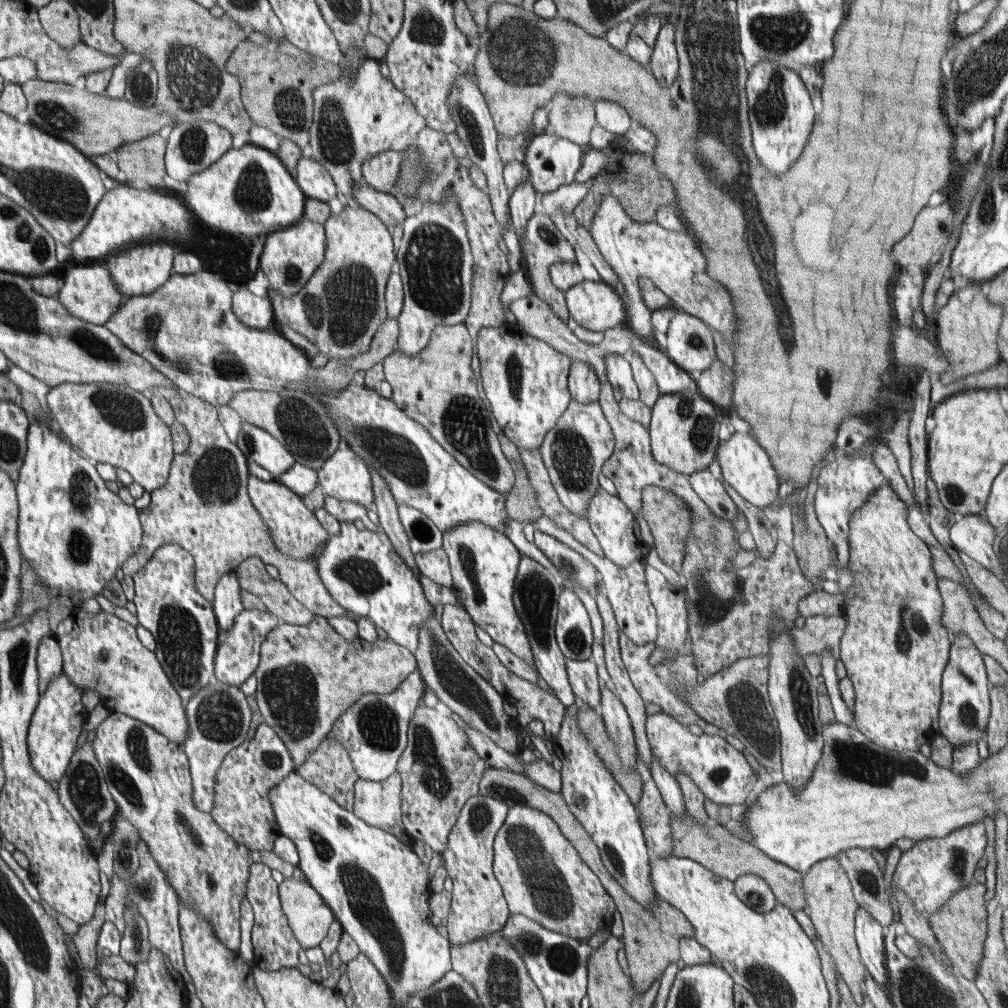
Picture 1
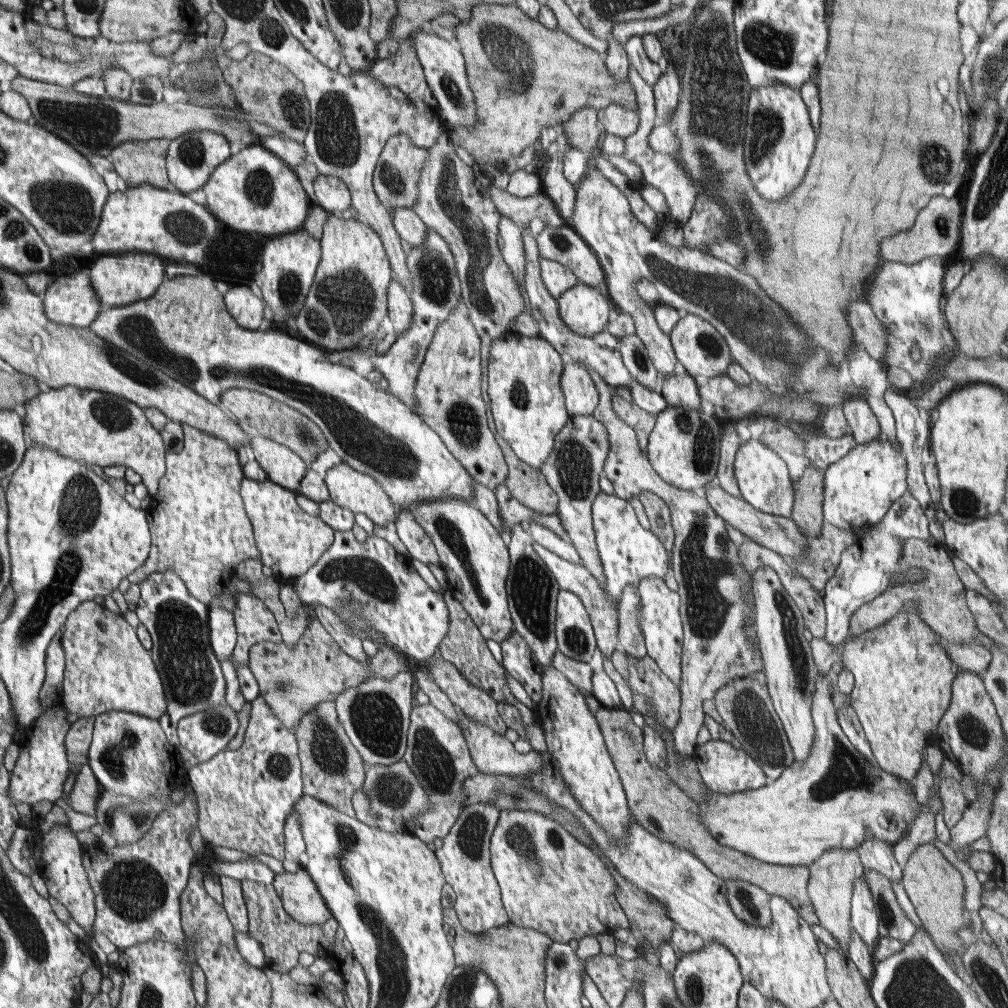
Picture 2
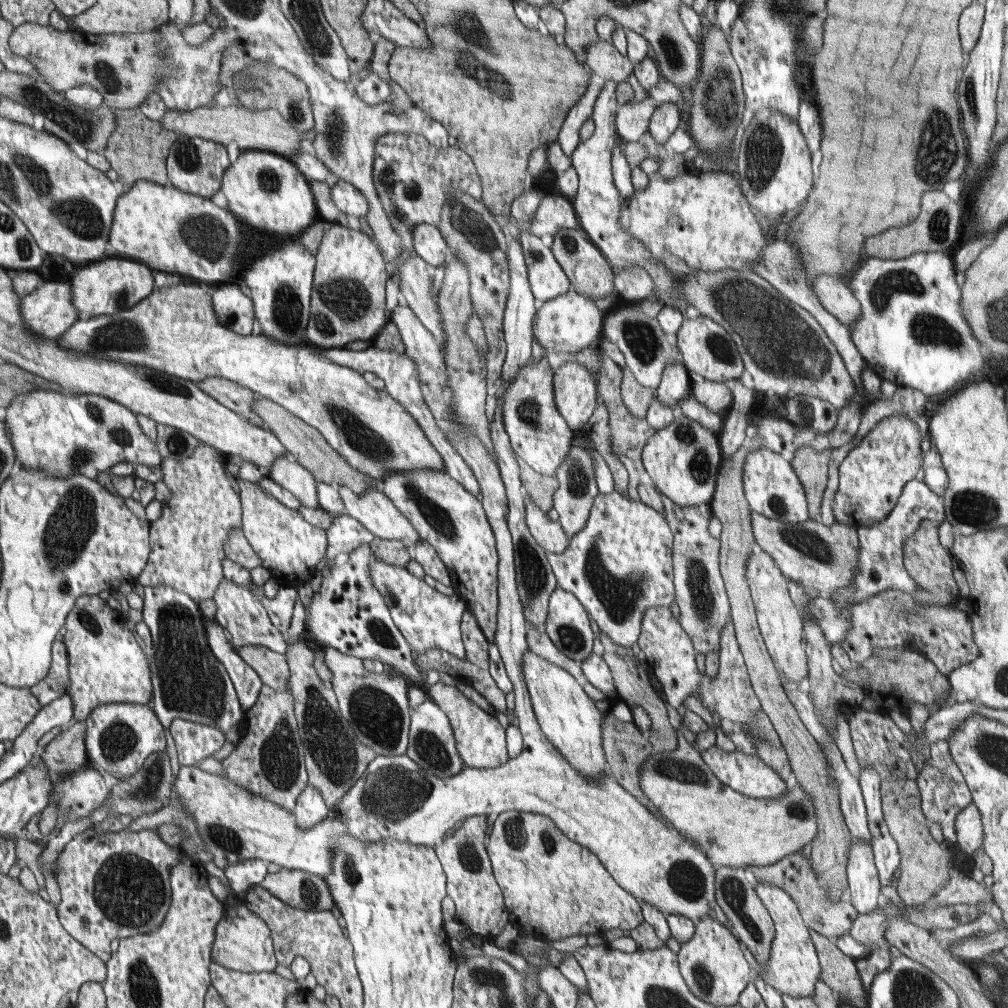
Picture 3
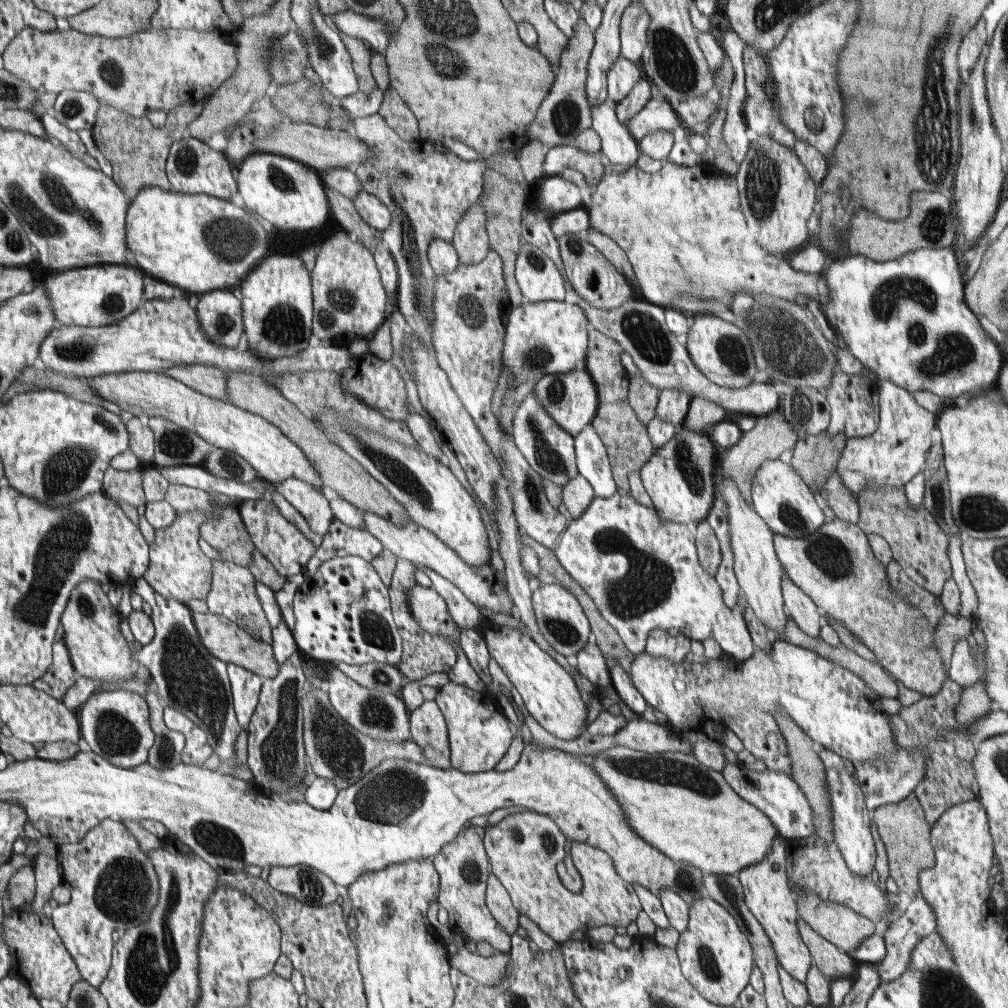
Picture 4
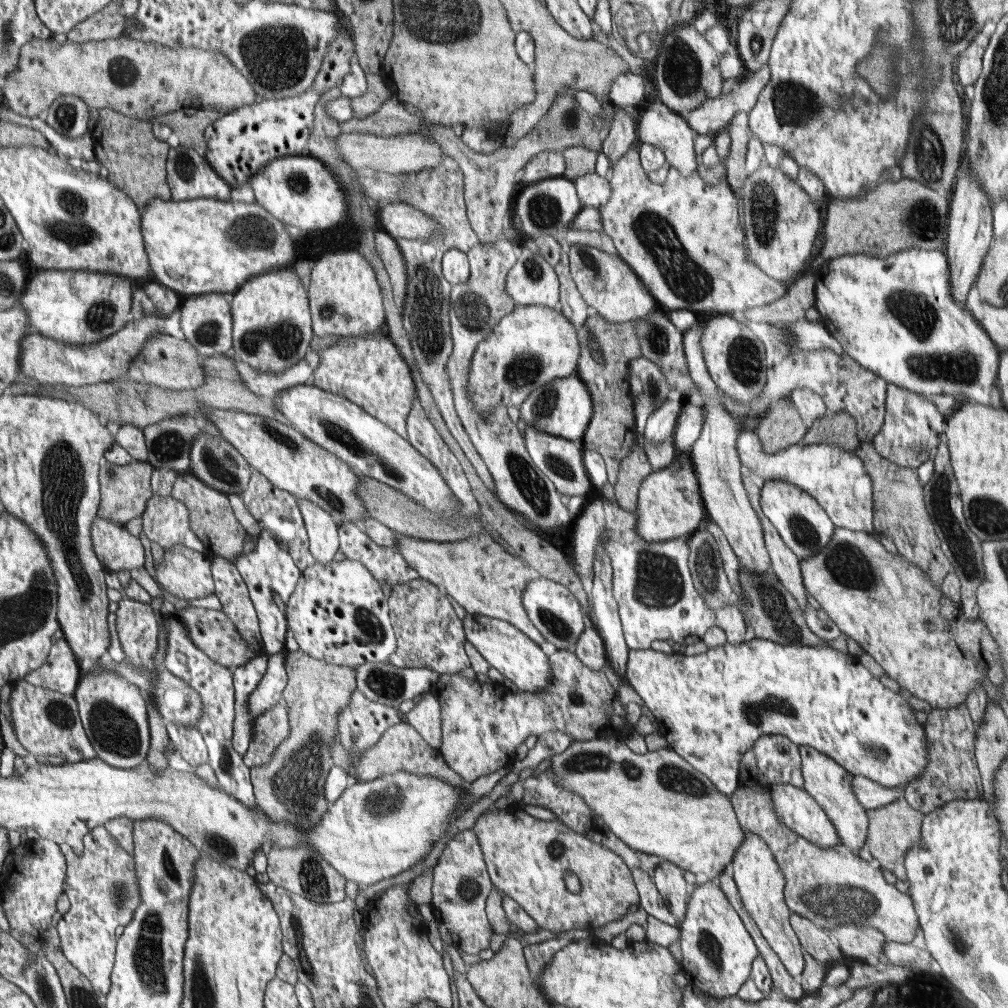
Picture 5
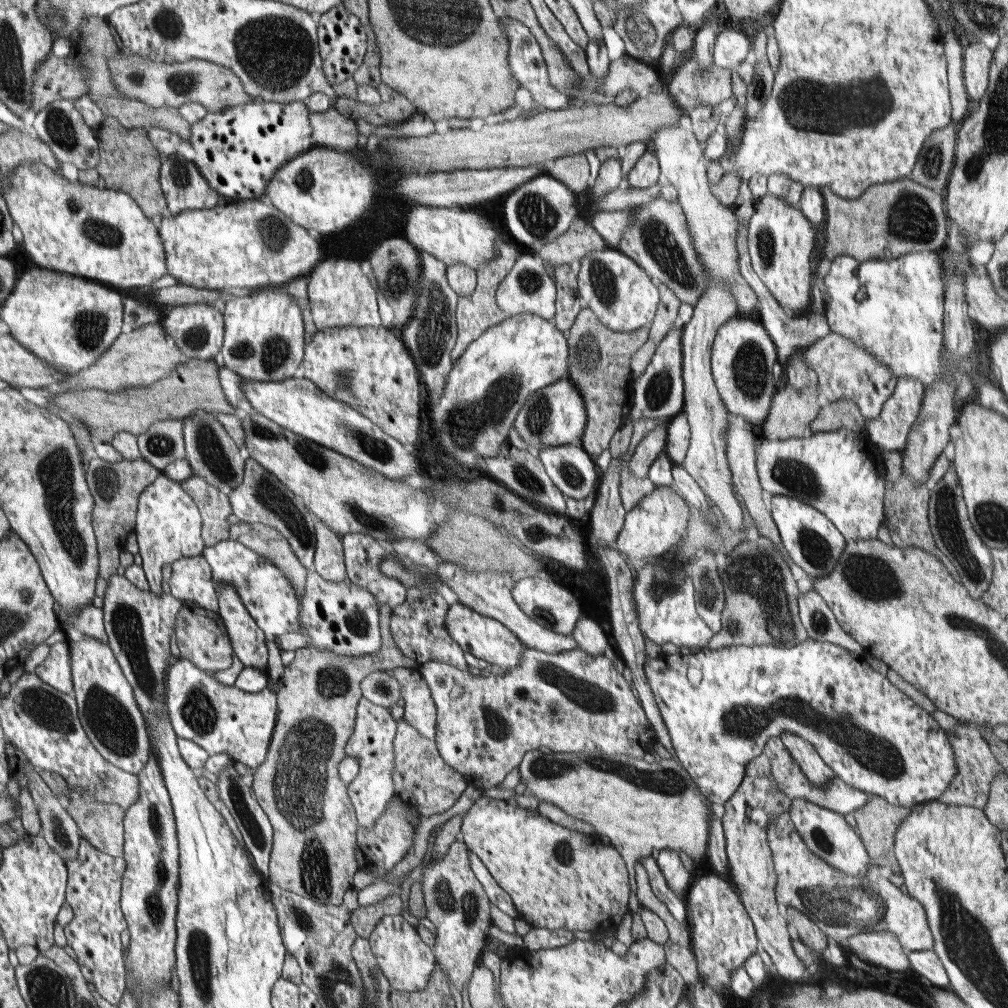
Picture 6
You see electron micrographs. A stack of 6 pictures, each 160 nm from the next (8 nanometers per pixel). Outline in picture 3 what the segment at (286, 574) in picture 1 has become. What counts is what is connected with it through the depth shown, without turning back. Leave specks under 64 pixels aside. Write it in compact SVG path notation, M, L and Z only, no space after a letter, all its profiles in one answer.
M202 442L194 454L184 460L164 459L160 466L164 471L164 484L171 490L171 499L165 500L163 516L151 525L151 558L136 580L138 589L144 586L167 584L179 589L197 603L213 598L219 584L225 578L222 561L226 559L223 544L232 529L241 529L243 523L242 500L235 479L227 472L227 455Z

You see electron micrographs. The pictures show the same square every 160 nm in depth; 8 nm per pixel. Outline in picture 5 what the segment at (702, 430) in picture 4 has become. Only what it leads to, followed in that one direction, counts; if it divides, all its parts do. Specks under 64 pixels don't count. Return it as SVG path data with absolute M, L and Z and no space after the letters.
M686 401L676 421L672 441L676 452L689 453L700 436L704 414L698 402Z

